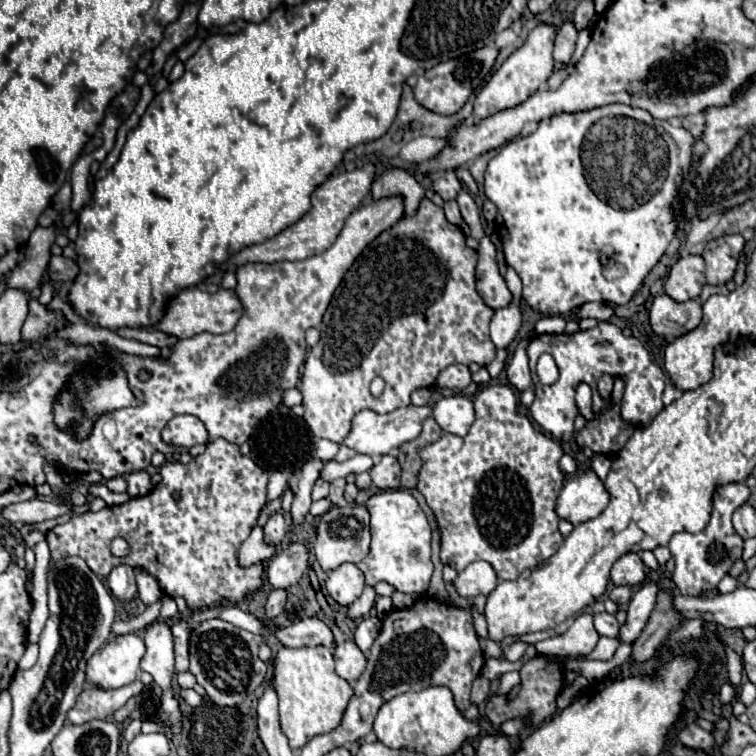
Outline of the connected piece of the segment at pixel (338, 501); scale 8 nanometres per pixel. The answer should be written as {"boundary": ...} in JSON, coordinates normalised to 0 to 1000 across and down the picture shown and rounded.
{"boundary":[[[447,632],[447,635],[439,638],[437,653],[434,653],[434,659],[439,661],[439,667],[444,667],[444,669],[462,668],[462,665],[455,661],[455,643],[458,643],[458,635],[455,635],[455,632]]]}

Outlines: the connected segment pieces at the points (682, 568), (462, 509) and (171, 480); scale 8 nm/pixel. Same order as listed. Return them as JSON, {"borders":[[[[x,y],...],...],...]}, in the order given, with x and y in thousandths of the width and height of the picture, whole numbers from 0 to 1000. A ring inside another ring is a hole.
{"borders":[[[[968,638],[950,643],[942,656],[942,683],[937,696],[923,706],[899,704],[889,709],[884,725],[889,730],[889,738],[894,741],[892,754],[892,772],[897,775],[902,788],[921,788],[929,780],[942,780],[950,775],[950,770],[960,762],[963,751],[981,735],[981,720],[984,714],[976,709],[976,704],[968,698],[968,677],[984,667],[992,656],[992,646],[984,638]]],[[[653,508],[635,516],[627,526],[627,540],[630,556],[614,579],[587,574],[579,585],[556,595],[561,616],[553,630],[553,648],[561,653],[563,667],[577,683],[585,706],[582,738],[587,746],[611,757],[619,746],[643,741],[656,751],[661,767],[683,767],[696,751],[709,751],[722,743],[746,717],[733,672],[749,635],[738,616],[746,598],[733,579],[709,569],[696,550],[685,548],[685,526],[675,511]]],[[[288,579],[283,585],[275,585],[272,598],[259,603],[249,614],[238,611],[220,611],[212,619],[214,638],[204,643],[193,656],[172,659],[169,664],[159,669],[140,669],[130,677],[114,677],[111,683],[98,683],[85,693],[71,696],[61,706],[61,717],[66,722],[66,746],[85,741],[90,735],[106,735],[119,754],[132,762],[143,765],[148,751],[159,746],[169,746],[175,751],[188,751],[198,762],[206,765],[212,780],[228,791],[241,788],[251,807],[278,804],[288,799],[291,794],[304,794],[310,799],[320,796],[323,791],[341,783],[347,775],[347,759],[349,746],[333,746],[328,751],[315,746],[315,728],[320,717],[331,709],[333,698],[341,690],[341,680],[354,664],[352,659],[352,643],[354,643],[354,627],[347,622],[331,603],[323,603],[317,598],[315,587],[307,587],[296,579]],[[151,712],[167,712],[175,733],[167,738],[151,738],[146,733],[146,717]]]]}

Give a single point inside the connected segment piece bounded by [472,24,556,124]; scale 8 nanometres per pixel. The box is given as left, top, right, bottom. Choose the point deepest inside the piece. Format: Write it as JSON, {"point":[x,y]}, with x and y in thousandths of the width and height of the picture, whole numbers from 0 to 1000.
{"point":[696,94]}

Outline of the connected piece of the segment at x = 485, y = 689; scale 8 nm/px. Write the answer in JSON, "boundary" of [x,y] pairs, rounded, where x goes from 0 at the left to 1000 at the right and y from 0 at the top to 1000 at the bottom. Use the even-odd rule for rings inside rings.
{"boundary":[[[632,894],[627,899],[627,907],[624,907],[624,929],[635,931],[646,923],[646,918],[648,918],[648,899],[640,894]]]}

